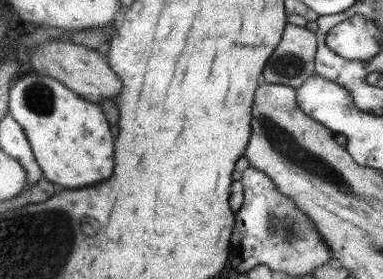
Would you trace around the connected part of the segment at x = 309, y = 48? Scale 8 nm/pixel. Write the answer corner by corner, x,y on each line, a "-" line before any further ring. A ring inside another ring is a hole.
286,25
282,41
275,48
270,61
267,61
266,69
263,69
262,75
259,77
261,83
273,83
275,85
289,85
298,88
314,74
314,65
318,43
316,32
305,27
297,27
297,25

